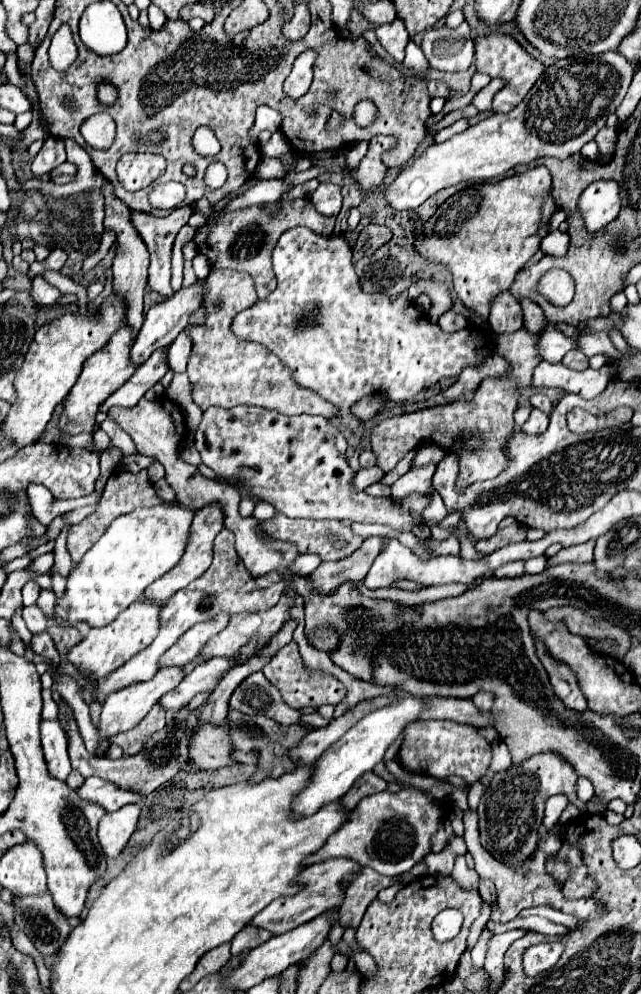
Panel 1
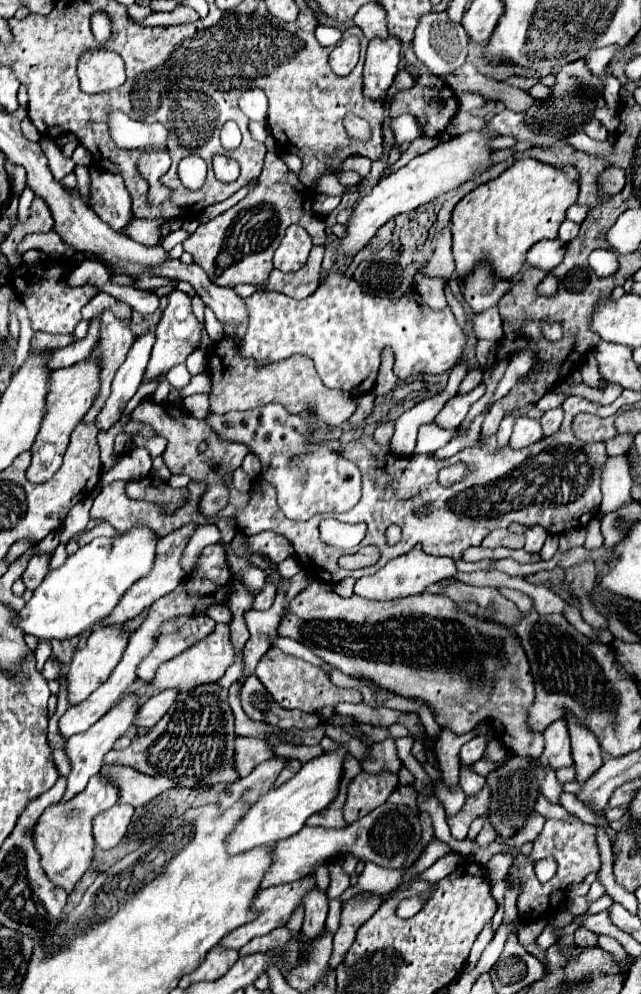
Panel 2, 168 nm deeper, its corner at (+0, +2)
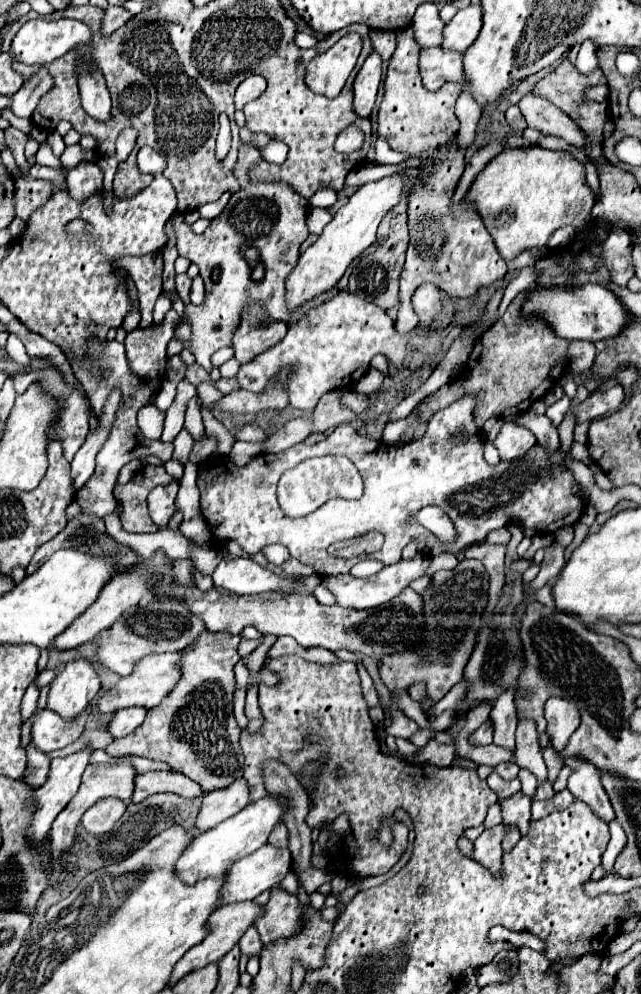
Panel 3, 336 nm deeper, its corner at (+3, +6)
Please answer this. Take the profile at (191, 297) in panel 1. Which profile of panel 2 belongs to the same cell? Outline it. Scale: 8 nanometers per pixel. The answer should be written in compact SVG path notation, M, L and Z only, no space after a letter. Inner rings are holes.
M145 332L131 346L131 350L127 354L127 360L121 364L121 368L117 370L117 374L113 378L111 394L105 402L105 408L95 418L95 424L97 424L99 432L107 432L109 428L113 428L119 422L127 402L137 392L137 388L143 380L143 372L147 368L149 356L151 356L153 342L155 342L153 332Z

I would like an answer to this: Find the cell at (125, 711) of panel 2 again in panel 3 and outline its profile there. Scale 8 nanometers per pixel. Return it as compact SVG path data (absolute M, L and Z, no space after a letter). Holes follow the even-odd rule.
M88 744L88 746L84 746L82 750L78 750L78 752L70 754L70 756L54 758L54 760L52 760L52 766L50 766L50 772L48 772L48 780L46 780L46 784L40 786L38 792L36 792L38 808L36 808L36 814L32 816L32 822L30 822L30 828L28 828L28 838L30 838L34 844L46 842L52 820L60 814L60 810L66 808L66 804L68 804L68 802L74 798L74 794L78 792L82 772L84 772L84 768L90 764L92 752L94 752L94 748Z

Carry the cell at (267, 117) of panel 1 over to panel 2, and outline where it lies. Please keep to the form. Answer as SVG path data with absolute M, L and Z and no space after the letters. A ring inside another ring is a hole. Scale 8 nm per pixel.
M251 88L239 98L239 107L249 120L267 120L268 99L261 88Z

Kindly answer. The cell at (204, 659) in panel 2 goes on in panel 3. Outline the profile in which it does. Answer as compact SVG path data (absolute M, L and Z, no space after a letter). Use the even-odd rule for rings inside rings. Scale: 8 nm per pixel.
M184 648L180 652L152 654L152 656L146 656L144 660L140 660L140 664L136 664L136 670L130 676L124 676L114 688L110 688L104 696L98 698L98 710L102 714L108 714L108 712L116 712L120 708L128 708L128 706L144 706L144 708L158 706L180 680L182 672L180 672L178 660L184 656L186 650L188 648Z

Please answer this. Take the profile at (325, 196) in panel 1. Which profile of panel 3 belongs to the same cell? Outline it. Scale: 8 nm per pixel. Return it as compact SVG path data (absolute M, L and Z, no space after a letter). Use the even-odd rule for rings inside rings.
M322 188L310 198L312 208L330 208L334 202L336 202L336 192L332 192L330 188Z

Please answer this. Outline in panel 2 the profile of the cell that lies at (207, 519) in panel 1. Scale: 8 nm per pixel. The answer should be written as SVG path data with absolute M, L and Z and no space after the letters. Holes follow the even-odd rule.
M187 524L175 532L171 532L169 536L161 538L159 544L157 544L157 550L155 550L155 568L143 576L143 580L137 580L135 586L131 586L125 594L123 594L123 600L119 600L119 604L115 606L115 612L111 612L111 616L107 618L107 624L105 626L119 626L119 624L125 624L127 620L135 618L137 614L141 614L145 608L149 608L155 600L159 600L161 596L165 596L167 592L173 592L185 578L185 572L183 568L179 566L179 558L191 538L191 534L195 532L195 524Z

